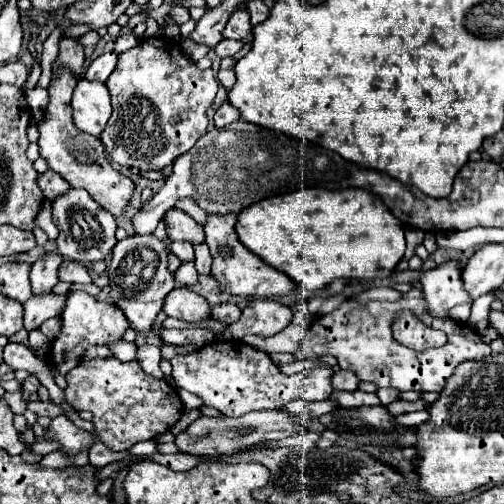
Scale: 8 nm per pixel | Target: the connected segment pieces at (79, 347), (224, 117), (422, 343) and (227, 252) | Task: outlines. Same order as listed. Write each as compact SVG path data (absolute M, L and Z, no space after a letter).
M73 291L67 295L67 305L61 315L61 333L51 343L49 353L47 353L47 361L61 375L67 375L67 371L71 371L73 367L77 367L81 363L81 357L89 347L117 343L127 329L129 329L127 319L123 317L123 313L119 313L119 309L115 309L115 305L101 303L83 291Z
M227 101L215 111L215 127L225 127L237 119L239 119L239 111Z
M399 313L399 319L393 325L393 335L401 345L417 352L431 347L443 347L447 343L447 336L443 331L425 327L411 313Z
M209 215L205 223L205 241L211 249L213 265L211 265L211 275L217 279L219 289L229 295L239 295L239 297L281 297L281 295L291 295L297 291L297 285L281 271L273 269L271 265L263 263L259 257L255 257L249 249L245 249L237 233L233 229L237 215L227 215L227 217L215 217Z

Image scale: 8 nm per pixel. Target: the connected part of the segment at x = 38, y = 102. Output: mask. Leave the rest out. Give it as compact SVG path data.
M35 87L35 89L31 89L27 95L27 103L33 107L33 109L45 109L47 105L49 105L49 93L47 93L47 89L43 89L43 87Z

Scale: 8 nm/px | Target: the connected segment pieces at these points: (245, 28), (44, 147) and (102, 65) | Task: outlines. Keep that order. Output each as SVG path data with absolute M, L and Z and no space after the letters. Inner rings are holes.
M237 9L237 11L229 17L229 21L227 21L227 25L225 25L225 29L223 29L223 37L225 37L225 39L245 41L245 39L251 37L251 29L253 29L253 25L251 25L249 13L247 13L245 9Z
M61 69L57 79L51 81L49 93L51 93L51 107L43 113L43 119L39 123L39 147L41 147L41 157L47 161L49 169L61 173L61 177L71 185L71 187L81 187L89 191L89 195L103 207L107 209L113 217L121 217L127 211L129 199L135 191L135 185L129 177L121 175L115 171L107 159L105 159L105 149L103 143L79 131L73 125L73 115L71 115L71 93L77 85L77 79L71 75L69 69Z
M109 51L109 53L99 55L99 57L89 65L89 69L85 71L85 79L105 83L105 81L109 79L109 75L113 73L115 63L117 63L117 53L115 53L115 51Z

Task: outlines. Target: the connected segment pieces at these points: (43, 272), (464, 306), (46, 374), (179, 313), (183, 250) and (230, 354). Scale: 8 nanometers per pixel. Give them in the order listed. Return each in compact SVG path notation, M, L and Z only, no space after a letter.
M47 253L43 255L41 259L37 259L31 267L31 289L33 289L33 295L47 295L53 291L53 287L57 285L57 269L61 265L61 257L59 255L53 255L53 253Z
M461 303L449 311L449 317L465 323L469 319L469 313L471 313L471 303Z
M7 343L5 349L3 349L3 361L13 369L25 369L29 371L29 375L37 377L41 381L43 387L47 387L49 391L49 397L55 405L59 405L63 411L71 413L75 411L73 407L69 407L65 403L65 397L63 397L63 389L57 387L55 379L53 379L53 373L49 371L49 365L45 361L41 361L37 355L33 355L33 351L21 343Z
M177 287L167 297L163 311L167 317L183 319L187 323L201 323L211 317L211 305L201 295L189 291L187 287Z
M175 241L171 243L171 249L181 261L193 261L193 245L189 241Z
M213 341L189 355L175 355L171 359L175 383L201 397L205 405L219 409L227 417L241 417L249 411L279 409L289 401L323 401L331 389L333 371L325 365L309 369L299 375L283 375L267 353L247 345L245 341Z

